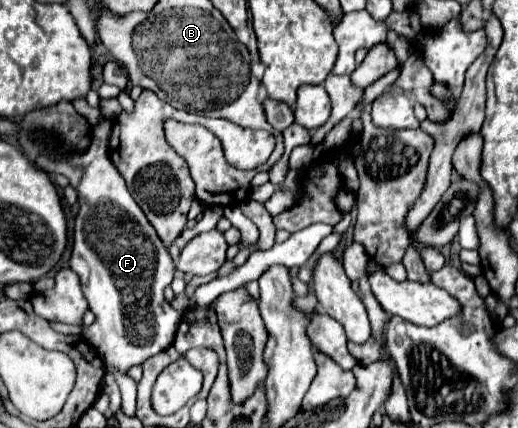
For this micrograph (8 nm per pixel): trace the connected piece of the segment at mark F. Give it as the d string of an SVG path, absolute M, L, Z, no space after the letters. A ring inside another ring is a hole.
M92 138L84 154L58 158L56 154L42 154L36 164L50 176L68 176L78 190L80 212L76 216L70 268L80 276L82 292L96 316L94 324L84 326L80 336L104 358L106 366L126 374L132 366L144 364L144 360L174 342L182 314L164 300L164 288L170 286L176 272L170 252L130 196L124 178L110 160L108 148L100 140Z

